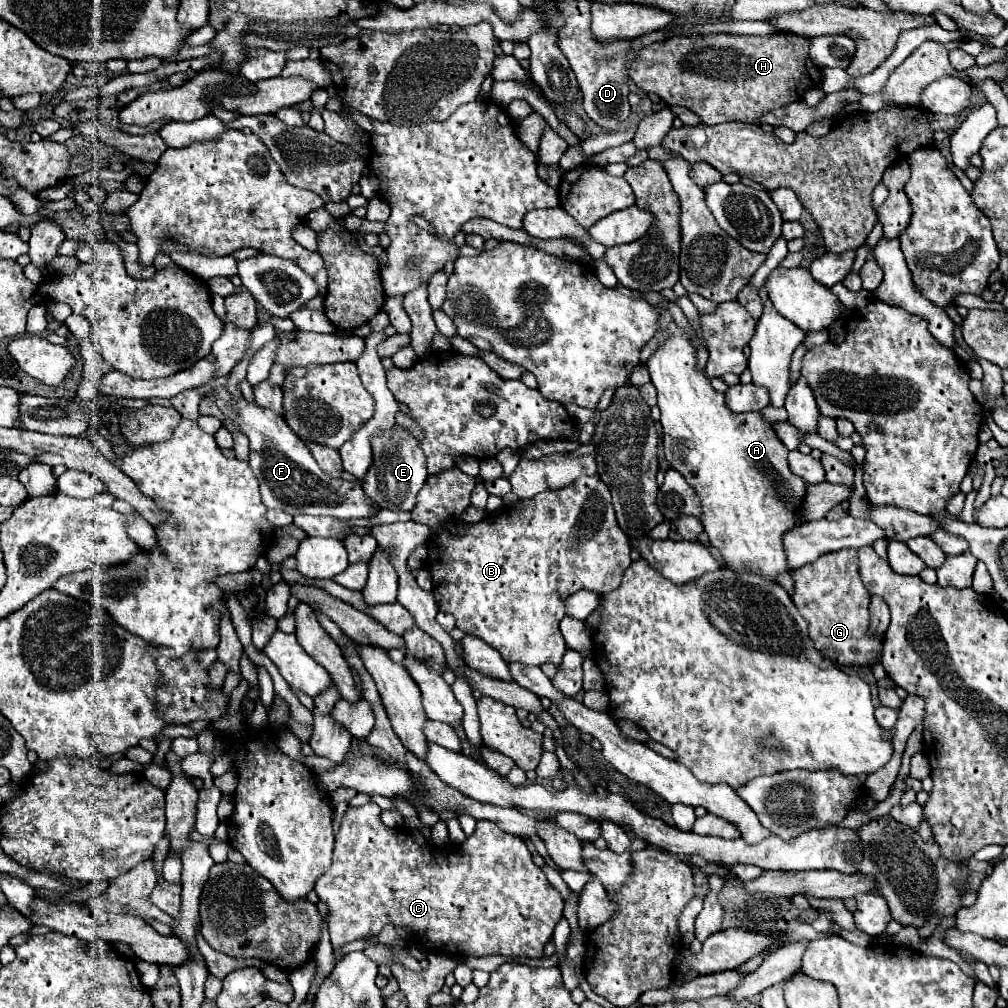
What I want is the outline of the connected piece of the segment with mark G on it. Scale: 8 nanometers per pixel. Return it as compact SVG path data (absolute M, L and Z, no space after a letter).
M838 550L832 554L820 556L816 562L796 568L794 578L794 604L800 614L810 624L810 638L814 638L816 648L830 658L836 666L844 664L874 664L880 660L882 640L868 636L868 604L870 594L860 582L856 570L856 550Z

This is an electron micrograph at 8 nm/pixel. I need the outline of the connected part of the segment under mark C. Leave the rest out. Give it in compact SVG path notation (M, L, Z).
M376 802L346 812L336 834L332 866L318 878L314 888L330 912L328 932L334 952L340 952L348 942L378 936L386 924L392 924L408 928L420 948L448 956L542 956L554 926L562 918L564 900L546 874L532 862L532 854L520 836L502 832L496 822L480 820L476 832L462 844L420 846L414 832L384 826L380 814L382 810Z

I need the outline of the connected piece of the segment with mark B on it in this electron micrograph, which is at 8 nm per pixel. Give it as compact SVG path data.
M448 470L444 476L428 476L424 490L420 490L418 504L412 510L414 522L436 526L436 534L426 542L430 550L426 566L432 574L436 602L442 612L456 618L460 630L482 638L496 648L506 662L534 666L544 662L560 664L568 650L558 630L558 624L564 618L564 600L578 590L592 590L596 594L616 590L624 570L632 564L630 538L616 522L610 490L598 476L582 476L560 490L520 500L508 508L508 516L492 516L470 526L462 524L458 516L470 506L474 486L476 480L462 470Z

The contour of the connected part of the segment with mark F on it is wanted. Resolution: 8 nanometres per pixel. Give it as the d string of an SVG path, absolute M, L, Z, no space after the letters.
M216 388L206 396L212 396L212 394L220 410L224 410L224 414L234 418L240 430L250 438L248 464L260 482L262 502L266 508L278 508L292 516L314 514L314 516L336 516L344 520L372 518L378 512L358 480L350 482L350 480L332 478L330 474L326 474L318 466L318 462L314 460L306 444L290 430L284 418L280 418L278 414L272 414L272 410L264 410L256 404L250 404L244 398L238 402L238 412L234 412L230 408L230 398L224 392L224 388Z

